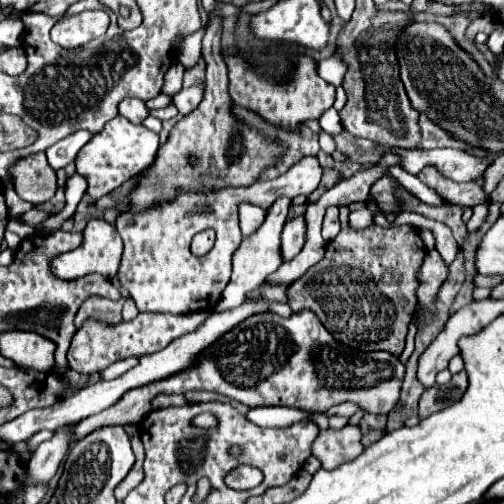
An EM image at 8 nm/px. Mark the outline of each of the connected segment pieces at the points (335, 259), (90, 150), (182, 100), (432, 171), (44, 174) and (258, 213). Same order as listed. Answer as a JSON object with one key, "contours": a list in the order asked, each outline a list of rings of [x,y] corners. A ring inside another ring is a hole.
{"contours":[[[[341,207],[341,233],[327,245],[325,259],[311,267],[301,279],[291,283],[291,303],[289,307],[297,313],[311,309],[321,325],[343,345],[361,351],[387,351],[399,355],[405,347],[405,335],[411,321],[411,307],[415,305],[415,283],[417,271],[425,257],[423,241],[417,235],[417,229],[411,225],[391,225],[379,227],[371,225],[365,229],[351,229],[348,207]]],[[[117,115],[115,119],[111,119],[103,127],[101,133],[97,133],[97,137],[93,137],[81,149],[81,153],[75,159],[77,173],[83,175],[87,179],[87,183],[89,183],[87,195],[97,201],[103,195],[115,191],[125,181],[133,179],[141,171],[145,171],[147,167],[151,167],[153,161],[155,161],[157,149],[159,149],[159,135],[157,133],[145,129],[143,125],[133,125],[129,119]]],[[[193,85],[189,89],[179,91],[173,97],[173,103],[175,103],[175,107],[179,109],[181,115],[189,115],[191,109],[195,109],[201,103],[201,97],[203,97],[203,85]]],[[[425,167],[417,177],[447,203],[461,205],[461,207],[473,207],[485,201],[485,193],[475,181],[469,181],[469,183],[449,181],[435,167]]],[[[33,153],[19,159],[9,167],[9,175],[17,195],[35,207],[49,201],[57,191],[57,177],[45,153]]],[[[239,203],[239,221],[243,235],[251,235],[265,219],[265,211],[259,205],[251,203]]]]}

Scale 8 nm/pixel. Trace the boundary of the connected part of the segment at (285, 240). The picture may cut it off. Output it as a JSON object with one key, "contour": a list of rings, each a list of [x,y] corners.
{"contour":[[[305,213],[299,215],[297,219],[287,221],[283,235],[281,235],[281,253],[285,261],[291,261],[305,245],[305,235],[307,235],[307,223],[305,223]]]}

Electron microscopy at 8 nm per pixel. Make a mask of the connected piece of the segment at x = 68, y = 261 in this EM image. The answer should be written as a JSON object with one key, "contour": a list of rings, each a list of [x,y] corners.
{"contour":[[[91,219],[87,223],[83,235],[85,235],[83,247],[77,247],[73,251],[61,253],[51,259],[53,274],[63,280],[76,279],[91,273],[101,273],[107,279],[115,277],[115,271],[119,269],[119,261],[121,261],[121,253],[123,253],[123,239],[117,233],[117,229],[111,223],[107,223],[105,219]]]}

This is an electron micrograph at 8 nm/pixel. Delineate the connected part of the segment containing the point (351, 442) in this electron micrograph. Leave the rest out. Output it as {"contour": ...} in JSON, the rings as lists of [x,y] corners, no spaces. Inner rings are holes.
{"contour":[[[347,425],[343,431],[321,431],[313,443],[313,455],[325,469],[335,469],[347,461],[357,459],[363,453],[361,427]]]}

